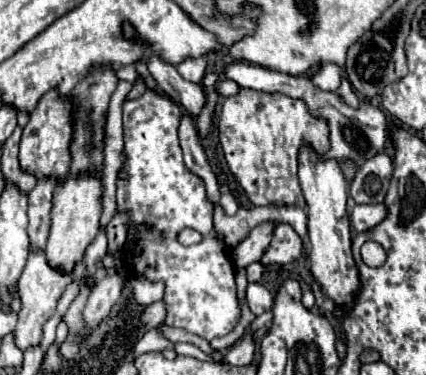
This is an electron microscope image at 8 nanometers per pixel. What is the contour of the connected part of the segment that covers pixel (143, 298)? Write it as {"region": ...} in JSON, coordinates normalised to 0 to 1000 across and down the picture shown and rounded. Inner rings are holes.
{"region":[[[305,741],[305,763],[310,763],[310,784],[319,795],[324,811],[333,816],[347,816],[347,811],[362,811],[371,800],[380,800],[385,789],[385,757],[380,752],[343,752],[338,741]]]}

